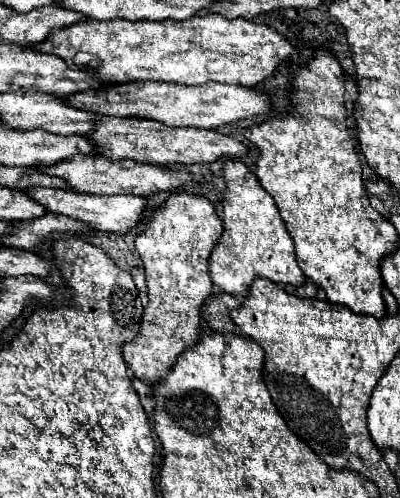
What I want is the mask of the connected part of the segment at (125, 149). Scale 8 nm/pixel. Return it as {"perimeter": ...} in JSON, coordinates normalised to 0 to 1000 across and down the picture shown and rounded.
{"perimeter":[[[258,233],[253,253],[228,269],[243,285],[243,293],[263,293],[268,301],[253,301],[258,313],[303,321],[303,317],[333,317],[348,325],[378,325],[378,329],[513,329],[538,325],[548,317],[603,317],[623,305],[623,297],[563,269],[548,269],[538,261],[508,261],[508,257],[478,257],[478,253],[413,253],[393,241],[368,237],[283,237]]]}

